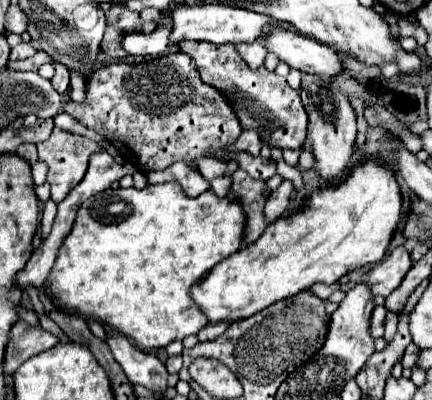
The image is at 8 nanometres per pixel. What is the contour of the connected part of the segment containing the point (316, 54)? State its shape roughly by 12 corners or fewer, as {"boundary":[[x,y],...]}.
{"boundary":[[277,26],[261,44],[301,74],[341,72],[333,48]]}

